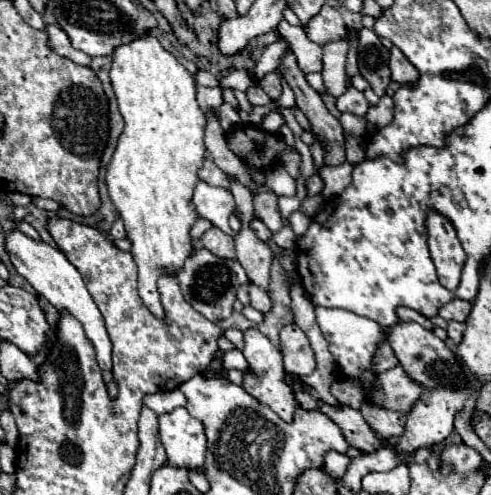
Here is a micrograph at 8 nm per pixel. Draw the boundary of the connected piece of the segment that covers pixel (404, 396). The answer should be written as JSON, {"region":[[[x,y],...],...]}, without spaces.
{"region":[[[401,365],[381,373],[381,387],[385,387],[385,399],[389,399],[389,403],[373,403],[373,405],[391,411],[409,411],[409,407],[413,407],[413,403],[425,391],[425,387],[413,381]]]}

